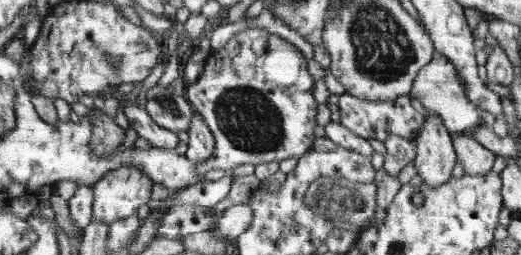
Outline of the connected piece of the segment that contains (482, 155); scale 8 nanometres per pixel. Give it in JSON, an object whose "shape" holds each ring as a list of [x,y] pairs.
{"shape":[[[470,133],[454,134],[453,139],[458,154],[458,162],[464,164],[466,174],[477,176],[492,171],[492,167],[496,163],[497,153],[484,147]]]}

